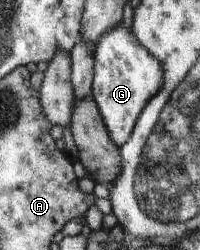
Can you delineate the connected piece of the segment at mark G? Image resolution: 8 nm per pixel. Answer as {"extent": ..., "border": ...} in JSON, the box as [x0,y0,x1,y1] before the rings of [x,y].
{"extent":[91,22,165,148],"border":[[[123,22],[102,36],[93,49],[93,55],[95,65],[91,95],[100,107],[112,140],[121,148],[130,138],[134,125],[148,101],[163,87],[165,70],[163,64],[150,54]]]}

